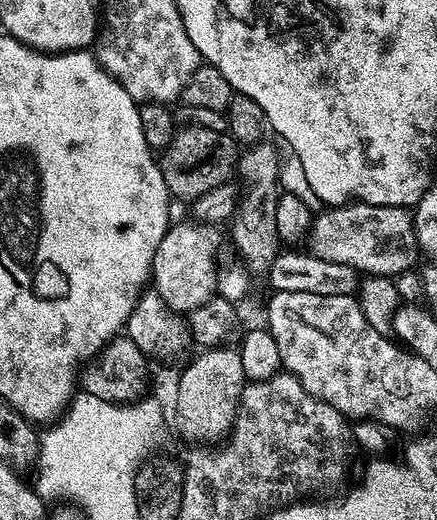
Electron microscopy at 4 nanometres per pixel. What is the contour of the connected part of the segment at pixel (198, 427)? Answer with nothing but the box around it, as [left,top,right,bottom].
[177,345,247,445]

